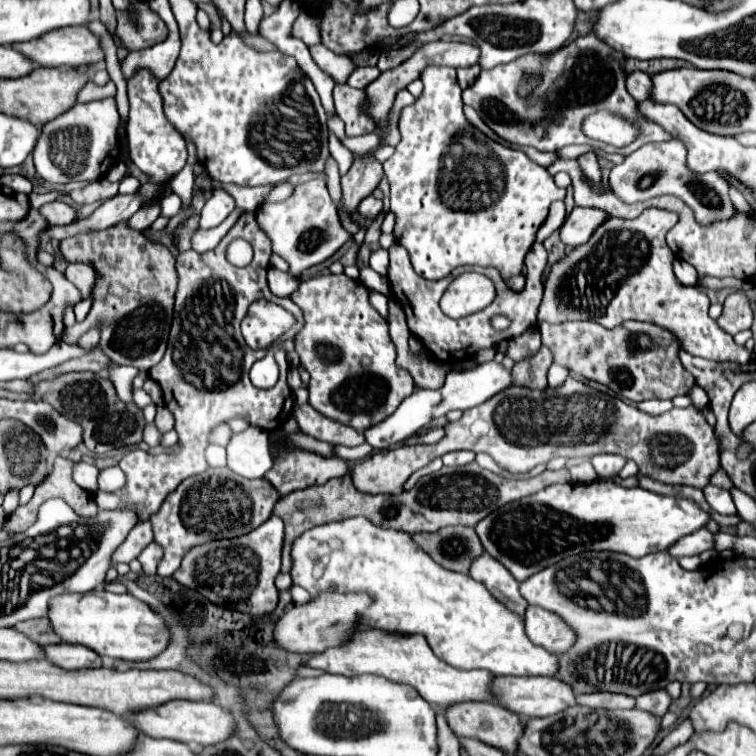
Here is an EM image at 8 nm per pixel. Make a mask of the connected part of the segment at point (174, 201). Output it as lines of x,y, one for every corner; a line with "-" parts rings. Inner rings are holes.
172,193
172,195
164,197
164,199
160,201
160,205
162,205
162,215
172,217
172,215
176,215
176,213
178,213
178,209
180,209
182,201
180,201
180,197
178,197
176,193

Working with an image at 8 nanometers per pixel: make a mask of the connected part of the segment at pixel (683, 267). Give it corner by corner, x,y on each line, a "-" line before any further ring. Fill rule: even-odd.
676,259
676,261
674,261
674,273
676,273
676,275
680,277
680,281
686,283
686,285
696,285
696,281
698,281
696,269
694,269
690,263
682,261
682,259

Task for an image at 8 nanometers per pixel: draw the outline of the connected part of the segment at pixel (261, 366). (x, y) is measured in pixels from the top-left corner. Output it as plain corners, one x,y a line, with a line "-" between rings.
268,353
260,361
256,361
250,369
250,381
260,389
270,389
278,381
278,365
274,361
274,355

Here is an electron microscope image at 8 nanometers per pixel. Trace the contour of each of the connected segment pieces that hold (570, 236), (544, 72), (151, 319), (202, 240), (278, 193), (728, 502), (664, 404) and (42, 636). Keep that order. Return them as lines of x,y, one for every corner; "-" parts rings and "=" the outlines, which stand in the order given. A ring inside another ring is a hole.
574,207
572,213
564,219
560,227
560,239
566,245
582,245
590,239
590,233
602,225
606,219
606,213
600,213
600,209
590,209
590,207
=
588,33
586,37
578,37
574,43
550,53
550,57
542,55
526,55
518,61
498,65
494,69
482,71
474,85
466,87
462,91
464,105
470,105
478,111
480,117
484,117
486,125
504,141
512,145
530,145
538,151
558,151
572,143
584,143
594,149
606,151
606,153
622,153
630,155
638,147
650,143
650,141
668,141
670,137
664,133
662,127
654,123
640,121
642,117
636,111
636,101
628,95
624,79
626,73
622,71
624,57
622,53
606,47
606,43
598,41
-
528,73
536,73
540,77
538,89
526,99
520,99
516,95
516,87
520,79
-
596,111
610,111
618,113
628,123
636,123
640,127
640,135
634,139
630,147
624,149
608,149
606,143
594,141
584,135
582,121
=
120,221
102,231
62,239
60,253
68,263
88,263
96,271
90,313
82,322
65,328
62,340
75,345
75,333
82,335
83,330
100,327
100,347
112,363
132,365
144,371
160,363
166,351
178,285
174,257
168,247
152,241
144,231
132,229
128,221
=
234,209
234,211
228,215
228,219
226,219
224,223
220,223
218,227
214,227
214,229
200,229
200,227
198,227
198,229
194,231
194,235
192,235
192,249
198,251
198,253
206,253
206,251
214,249
214,247
222,241
222,237
230,231
230,227
240,219
242,213
244,213
242,209
=
288,181
286,183
280,183
280,185
274,185
264,201
272,201
272,203
274,201
284,201
284,199
290,197
290,191
294,191
294,185
288,183
=
706,485
706,487
704,487
704,495
706,495
708,505
710,505
716,513
720,513
720,515
734,515
734,513
736,513
736,507
734,507
734,501
732,501
730,491
718,489
718,487
714,487
714,485
=
650,399
650,401
640,401
636,405
640,411
648,413
648,415
660,415
672,409
672,401
660,401
660,399
=
28,619
20,621
14,625
20,633
30,637
38,645
50,645
50,643
60,643
60,637
50,629
50,623
46,619

